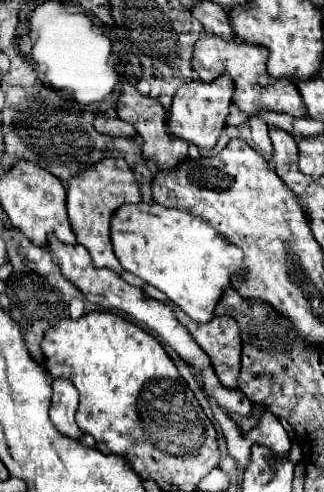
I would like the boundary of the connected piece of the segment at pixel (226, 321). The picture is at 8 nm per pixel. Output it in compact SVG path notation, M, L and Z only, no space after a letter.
M142 285L142 291L146 297L152 297L156 301L162 301L162 303L168 303L172 305L172 311L176 315L176 319L188 329L188 333L192 335L192 339L200 345L200 349L210 357L210 363L216 371L216 377L220 379L220 383L226 387L226 389L236 389L236 379L238 379L238 371L240 371L240 353L242 353L242 341L240 341L240 331L238 331L238 325L232 317L224 317L224 315L214 315L208 323L192 323L192 319L188 319L188 315L184 315L184 311L180 311L174 303L168 301L168 297L164 297L158 289L154 289L152 285Z

